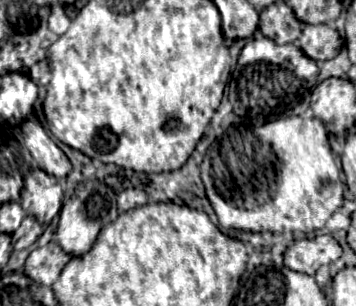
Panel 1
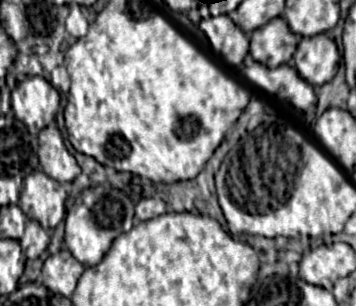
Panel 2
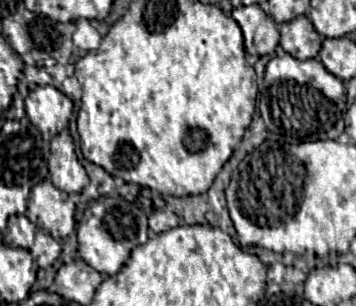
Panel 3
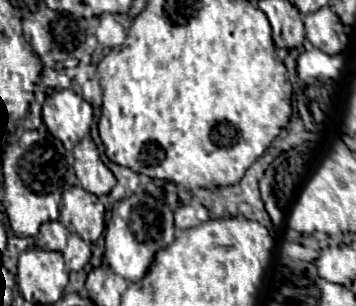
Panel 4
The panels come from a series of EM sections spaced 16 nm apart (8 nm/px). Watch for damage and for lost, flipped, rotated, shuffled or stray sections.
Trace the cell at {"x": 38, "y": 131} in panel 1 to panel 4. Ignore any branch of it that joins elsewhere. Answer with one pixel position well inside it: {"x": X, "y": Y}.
{"x": 94, "y": 177}

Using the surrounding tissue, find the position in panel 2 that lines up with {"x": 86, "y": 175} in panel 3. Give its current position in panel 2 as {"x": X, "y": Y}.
{"x": 78, "y": 165}

